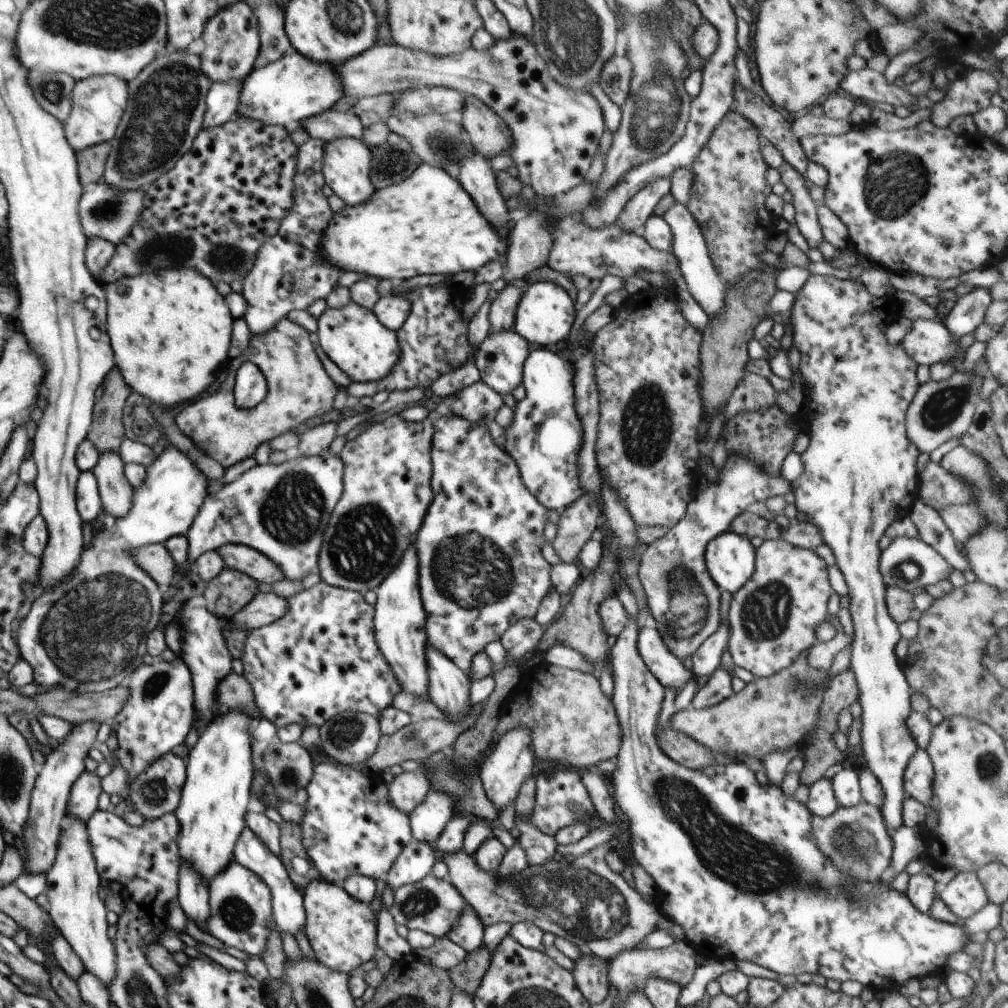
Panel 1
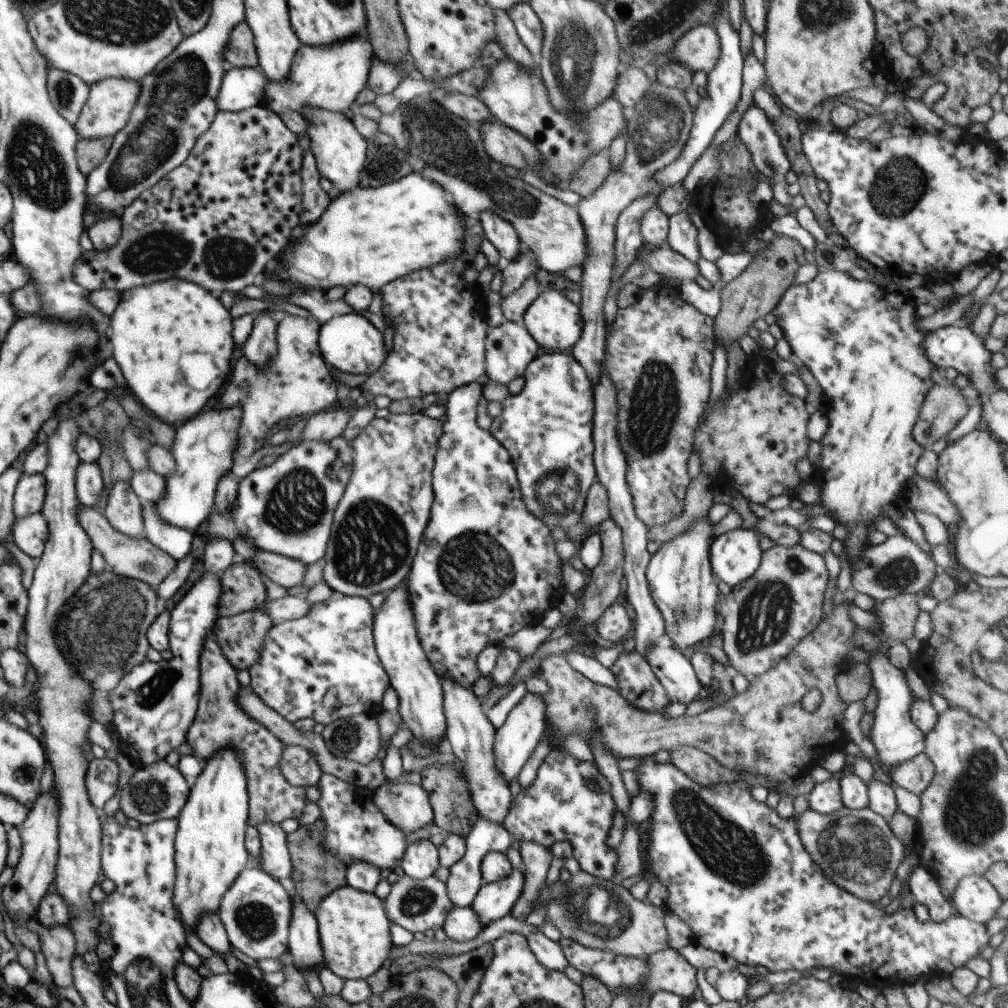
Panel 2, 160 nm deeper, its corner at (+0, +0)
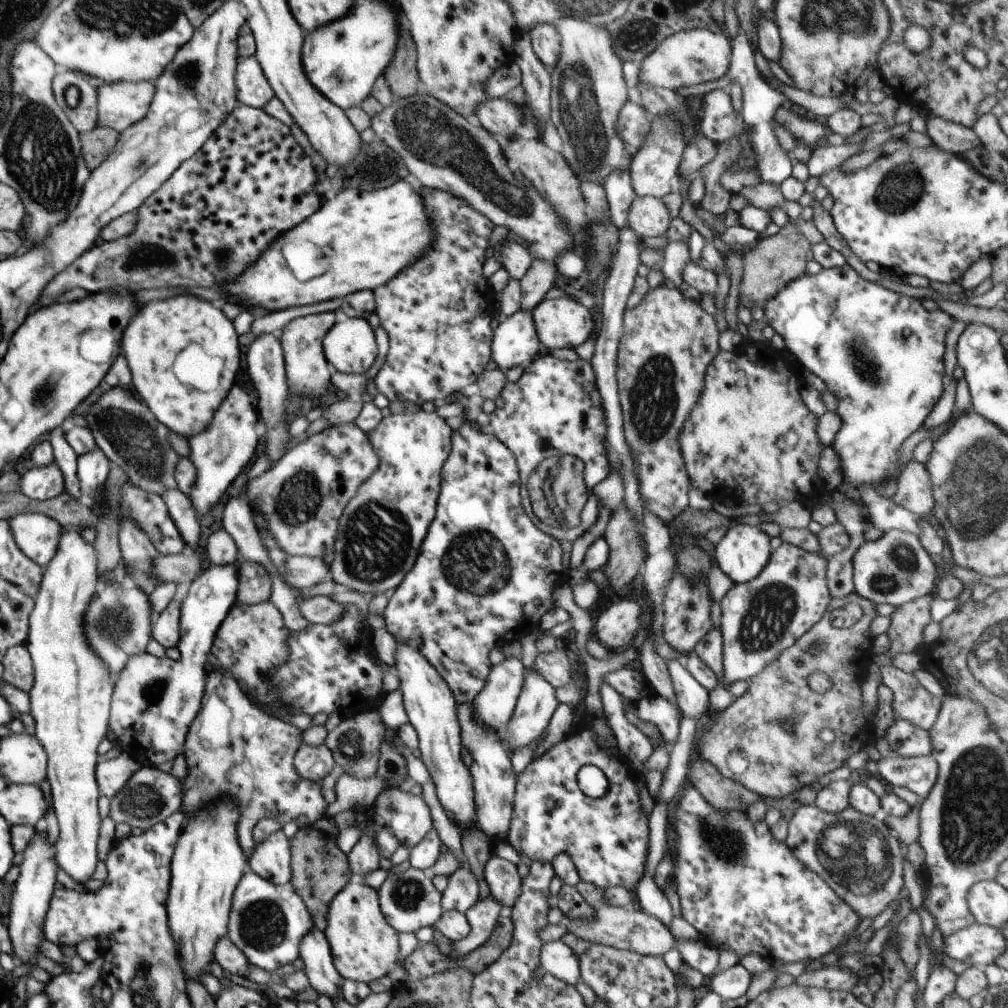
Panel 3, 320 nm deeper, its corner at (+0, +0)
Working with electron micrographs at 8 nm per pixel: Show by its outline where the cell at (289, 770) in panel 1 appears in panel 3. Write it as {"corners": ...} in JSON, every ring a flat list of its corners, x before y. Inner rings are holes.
{"corners":[[302,743,296,751,293,763,302,778,316,782,330,774,335,760,325,743,318,746]]}

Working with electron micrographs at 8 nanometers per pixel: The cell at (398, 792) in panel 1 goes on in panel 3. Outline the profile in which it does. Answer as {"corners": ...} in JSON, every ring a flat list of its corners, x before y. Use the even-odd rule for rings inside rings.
{"corners":[[386,788,373,808,377,824,388,827,409,850,433,829,431,810,423,797,403,788]]}

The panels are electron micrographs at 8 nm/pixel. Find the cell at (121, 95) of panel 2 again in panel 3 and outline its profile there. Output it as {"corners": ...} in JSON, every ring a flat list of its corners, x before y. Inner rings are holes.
{"corners":[[153,81,104,83,97,88,98,126,110,127,119,133,122,132,148,114,154,93]]}

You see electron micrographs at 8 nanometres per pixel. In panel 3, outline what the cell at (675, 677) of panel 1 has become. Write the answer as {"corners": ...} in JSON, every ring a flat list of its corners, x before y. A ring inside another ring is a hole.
{"corners":[[674,659,667,665,677,694,677,707,681,710,681,716,694,718,697,721,704,713,710,714,709,690,704,688,680,661]]}

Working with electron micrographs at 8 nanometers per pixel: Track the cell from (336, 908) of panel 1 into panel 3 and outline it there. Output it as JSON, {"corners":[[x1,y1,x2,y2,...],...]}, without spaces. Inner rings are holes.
{"corners":[[361,880,349,882,330,903,325,930,336,970,343,979,368,984,388,974,388,966,399,958,399,933,384,918,378,891]]}

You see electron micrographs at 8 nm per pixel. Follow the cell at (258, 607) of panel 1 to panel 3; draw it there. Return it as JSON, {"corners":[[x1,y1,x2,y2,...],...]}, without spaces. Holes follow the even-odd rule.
{"corners":[[316,595,300,603,299,609,310,624,327,625,341,618,345,606,329,596]]}

